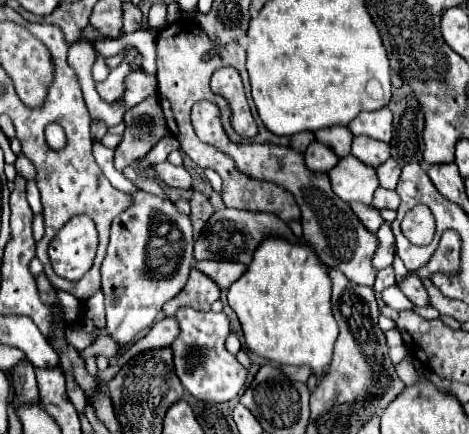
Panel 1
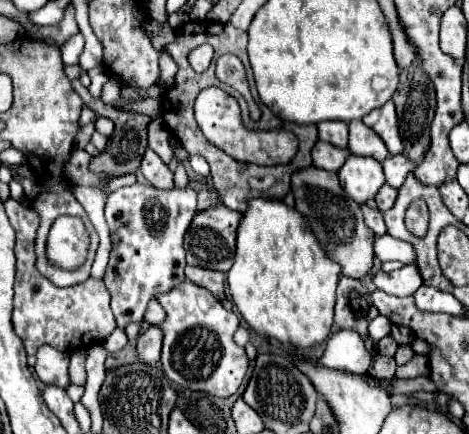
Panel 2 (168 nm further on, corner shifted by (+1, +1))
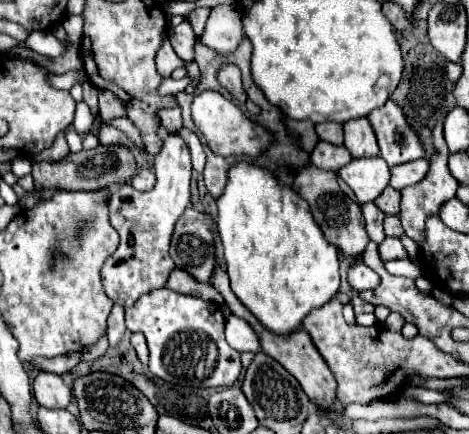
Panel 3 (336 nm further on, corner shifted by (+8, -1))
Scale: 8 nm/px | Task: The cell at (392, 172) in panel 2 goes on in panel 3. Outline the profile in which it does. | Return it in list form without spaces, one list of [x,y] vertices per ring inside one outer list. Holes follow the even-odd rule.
[[[422,158],[422,160],[416,160],[416,162],[408,162],[408,164],[400,164],[396,168],[390,168],[390,172],[392,172],[390,186],[396,188],[396,190],[404,190],[406,186],[418,184],[420,180],[424,180],[428,168],[430,168],[430,160],[428,158]]]

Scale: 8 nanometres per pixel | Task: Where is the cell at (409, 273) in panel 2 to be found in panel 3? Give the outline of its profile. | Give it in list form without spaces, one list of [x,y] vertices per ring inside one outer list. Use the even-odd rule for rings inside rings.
[[[354,262],[350,268],[348,268],[348,276],[346,276],[348,284],[362,292],[362,290],[372,290],[376,288],[376,284],[380,284],[380,276],[376,276],[376,272],[372,272],[372,268],[368,268],[364,262]]]

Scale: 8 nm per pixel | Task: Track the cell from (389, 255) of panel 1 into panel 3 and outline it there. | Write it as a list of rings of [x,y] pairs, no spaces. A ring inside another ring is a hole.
[[[386,236],[386,240],[380,244],[378,250],[380,250],[380,258],[382,258],[384,262],[396,260],[396,258],[404,258],[404,256],[406,256],[402,242],[400,242],[398,238],[394,238],[394,236]]]

